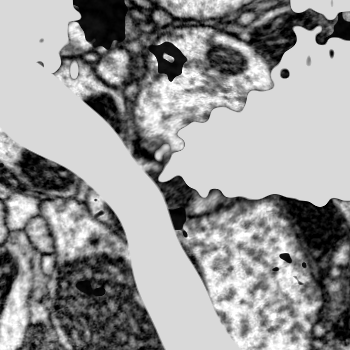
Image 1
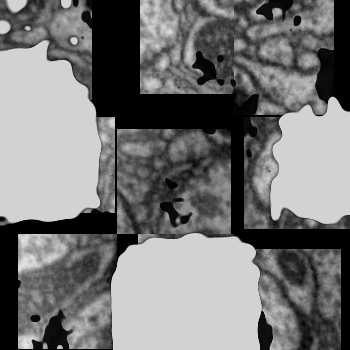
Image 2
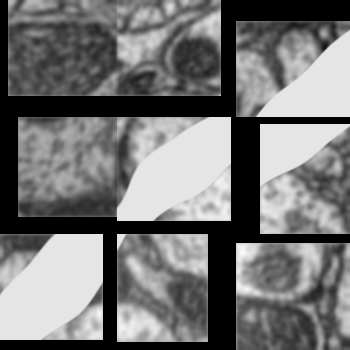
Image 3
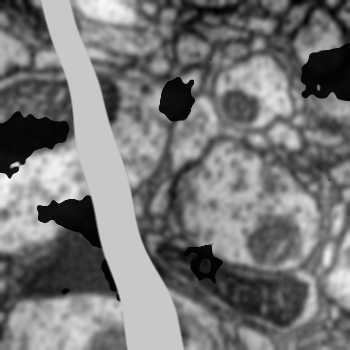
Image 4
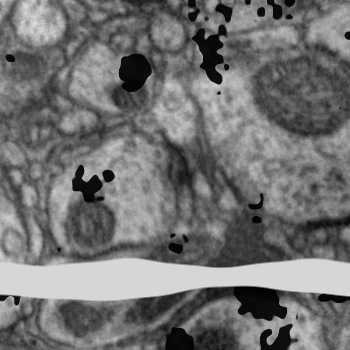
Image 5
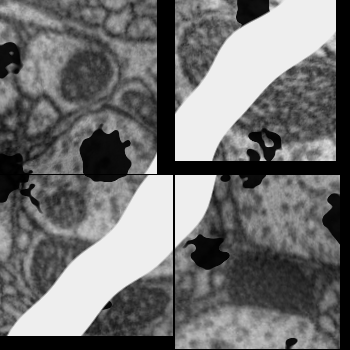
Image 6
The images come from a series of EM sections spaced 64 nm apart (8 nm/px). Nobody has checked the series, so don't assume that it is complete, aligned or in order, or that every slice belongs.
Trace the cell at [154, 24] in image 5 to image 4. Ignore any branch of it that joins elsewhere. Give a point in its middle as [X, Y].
[190, 49]

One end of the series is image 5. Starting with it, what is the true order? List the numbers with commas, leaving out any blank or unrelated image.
5, 4, 2, 3, 6, 1

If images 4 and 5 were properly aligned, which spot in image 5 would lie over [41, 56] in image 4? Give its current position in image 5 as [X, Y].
[294, 28]

